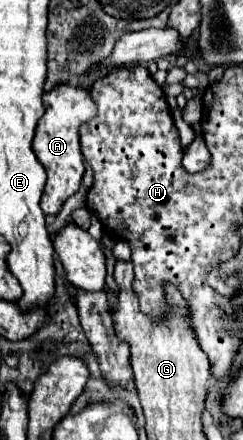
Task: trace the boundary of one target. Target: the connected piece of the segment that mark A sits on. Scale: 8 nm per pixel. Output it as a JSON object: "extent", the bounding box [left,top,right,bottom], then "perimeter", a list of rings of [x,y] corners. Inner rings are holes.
{"extent":[33,85,97,215],"perimeter":[[[57,85],[51,93],[43,95],[45,113],[37,123],[33,137],[33,151],[47,171],[47,185],[41,197],[41,209],[45,215],[57,215],[73,193],[77,193],[83,179],[83,153],[79,147],[79,127],[95,117],[97,107],[89,91],[69,85]]]}

